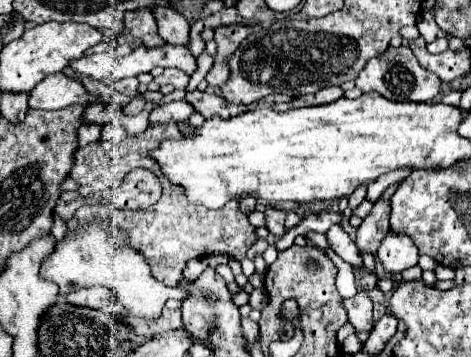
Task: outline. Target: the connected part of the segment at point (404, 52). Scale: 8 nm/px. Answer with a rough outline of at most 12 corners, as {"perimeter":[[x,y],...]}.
{"perimeter":[[407,45],[369,59],[355,85],[391,101],[429,103],[439,77]]}

